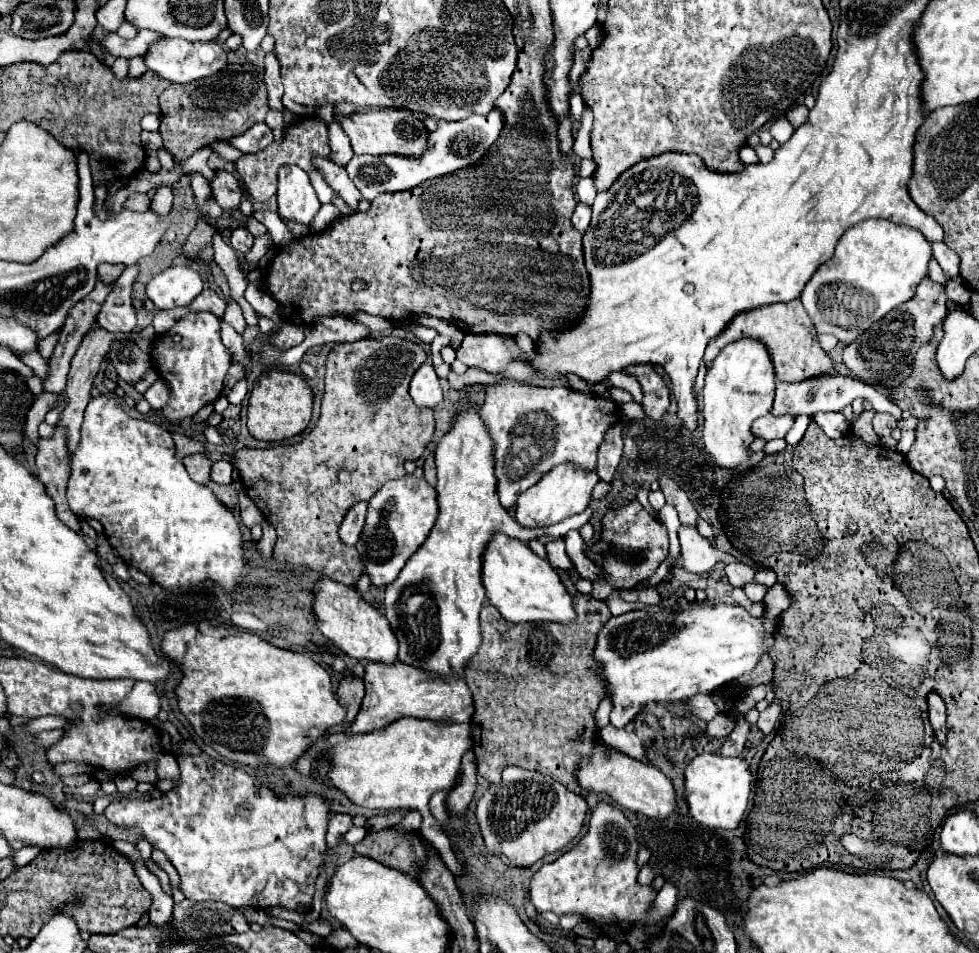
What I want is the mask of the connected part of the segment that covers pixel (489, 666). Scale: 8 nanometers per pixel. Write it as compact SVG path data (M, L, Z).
M573 594L573 604L579 618L573 624L513 624L497 608L481 608L483 642L465 670L465 682L475 704L471 736L477 772L491 784L501 780L505 766L519 766L547 774L569 790L581 792L575 768L579 758L593 750L597 732L593 716L605 688L595 674L597 664L591 654L597 632L611 612L605 602L593 596Z

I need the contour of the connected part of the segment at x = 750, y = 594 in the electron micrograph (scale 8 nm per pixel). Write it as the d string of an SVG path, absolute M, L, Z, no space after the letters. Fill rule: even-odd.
M757 582L747 584L743 590L745 590L745 594L747 594L747 598L749 598L751 602L761 602L763 596L765 596L765 592L767 592L767 588L761 586L761 584L757 584Z

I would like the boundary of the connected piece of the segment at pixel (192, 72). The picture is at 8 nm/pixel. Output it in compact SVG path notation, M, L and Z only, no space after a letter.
M167 36L149 44L143 58L151 72L177 84L187 84L187 82L205 78L213 72L219 72L227 64L227 54L219 42L189 42L183 38L167 38Z

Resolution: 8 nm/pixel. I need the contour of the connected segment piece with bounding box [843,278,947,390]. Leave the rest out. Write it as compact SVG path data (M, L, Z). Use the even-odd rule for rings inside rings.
M925 278L917 286L913 300L897 306L893 312L883 316L877 324L867 328L857 340L853 340L843 348L843 362L849 370L849 376L859 378L881 390L893 390L899 384L903 384L911 374L911 366L917 350L923 344L931 342L933 328L943 322L947 312L945 304L947 304L945 288Z

